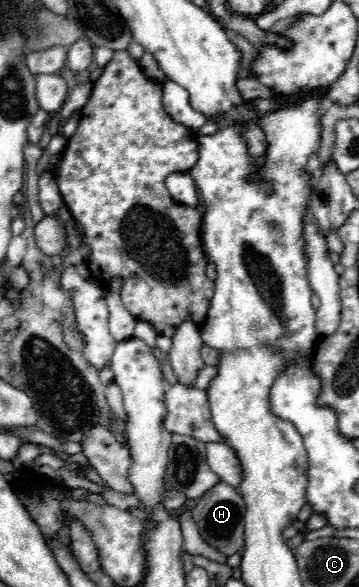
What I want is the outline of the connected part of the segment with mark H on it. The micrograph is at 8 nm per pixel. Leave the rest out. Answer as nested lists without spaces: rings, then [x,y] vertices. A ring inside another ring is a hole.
[[[218,482],[216,488],[210,488],[194,506],[192,510],[194,514],[194,520],[198,524],[198,530],[202,534],[202,538],[206,540],[206,544],[210,544],[212,548],[216,548],[218,552],[230,556],[234,552],[240,552],[242,546],[244,546],[244,540],[242,540],[242,534],[244,534],[244,500],[242,496],[238,494],[236,488],[224,484],[224,482]]]

